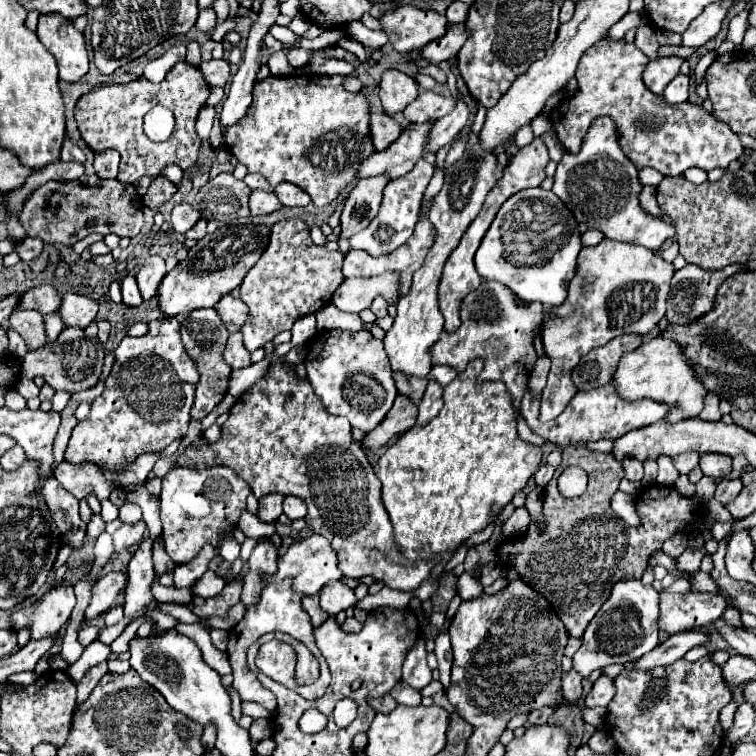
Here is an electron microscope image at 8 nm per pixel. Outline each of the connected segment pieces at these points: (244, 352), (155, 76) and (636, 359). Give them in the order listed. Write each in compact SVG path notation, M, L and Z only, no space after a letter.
M233 332L233 334L229 336L227 346L225 346L225 360L227 360L227 364L229 364L233 370L251 366L251 352L243 346L243 336L241 336L241 332Z
M175 44L175 46L171 46L161 58L151 60L151 62L145 66L145 74L143 74L143 76L145 76L147 80L155 82L155 84L163 82L163 78L167 76L167 72L169 72L177 62L183 62L183 60L185 60L186 52L187 48L185 44Z
M661 336L641 344L633 352L623 354L611 382L615 382L615 390L619 390L621 398L627 400L655 398L655 402L667 402L667 406L675 406L675 410L667 414L665 418L667 422L681 422L683 418L699 416L703 408L703 398L707 394L707 390L699 386L699 380L695 378L691 366L683 358L679 346L673 340Z

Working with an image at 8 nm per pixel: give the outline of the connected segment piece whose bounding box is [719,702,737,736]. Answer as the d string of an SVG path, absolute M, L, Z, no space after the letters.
M729 702L723 710L721 710L721 728L723 728L723 734L727 736L727 730L731 730L731 726L733 726L733 714L735 714L735 708L737 708L737 704L735 702Z

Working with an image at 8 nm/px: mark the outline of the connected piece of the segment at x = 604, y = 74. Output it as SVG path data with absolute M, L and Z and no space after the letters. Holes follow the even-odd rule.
M605 38L591 46L579 62L579 90L567 100L565 112L553 114L553 130L567 152L579 152L587 126L597 116L611 116L619 130L623 152L637 168L651 166L665 176L677 176L687 168L727 168L729 162L743 154L743 146L735 132L701 106L683 102L667 104L653 94L641 80L649 58L625 40L607 42ZM639 138L639 140L637 140Z

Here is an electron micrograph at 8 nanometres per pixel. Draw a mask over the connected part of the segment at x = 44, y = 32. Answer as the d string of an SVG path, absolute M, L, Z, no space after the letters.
M41 14L37 24L39 42L55 56L59 78L63 82L77 82L89 70L85 38L73 28L71 20L59 14Z

